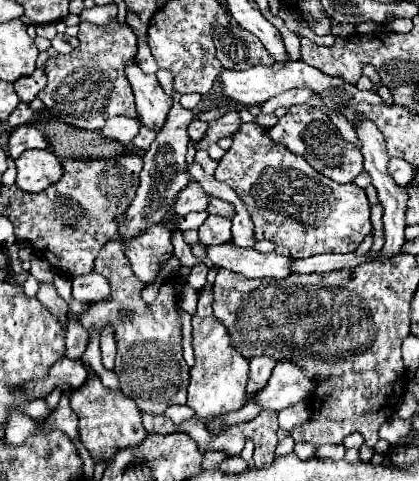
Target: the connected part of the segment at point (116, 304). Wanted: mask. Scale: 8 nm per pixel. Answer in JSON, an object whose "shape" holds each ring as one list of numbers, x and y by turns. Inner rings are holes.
{"shape":[[107,242,95,258,95,272,105,274,109,284,113,286,113,296,103,302,95,302,89,312,79,316,79,322,85,328,95,326,101,333,103,326,115,328,117,340,117,360,115,374,121,382,121,392,129,396,141,412,163,414,169,404,185,404,187,386,189,386,189,366,181,354,181,324,177,316,177,288,181,284,175,276,165,278,161,292,153,304,145,304,141,300,141,284,125,260,123,248,119,242],[120,312,129,313,127,316]]}

